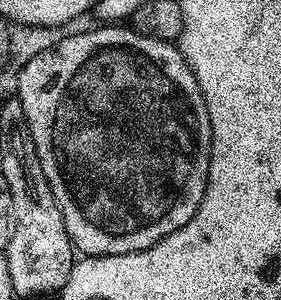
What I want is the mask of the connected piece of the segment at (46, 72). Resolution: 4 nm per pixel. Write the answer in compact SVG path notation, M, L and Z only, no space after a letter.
M131 26L96 27L100 28L76 32L73 36L65 35L56 41L53 48L38 54L38 58L30 58L30 62L26 62L26 66L18 73L18 99L28 119L28 129L32 131L32 141L36 147L36 157L40 159L42 174L46 182L50 182L50 190L62 210L73 249L84 256L117 256L146 250L162 238L174 234L174 230L186 226L186 222L194 218L204 191L208 189L208 171L212 161L212 123L206 110L206 98L192 73L192 65L184 61L184 53L175 43L147 36Z

